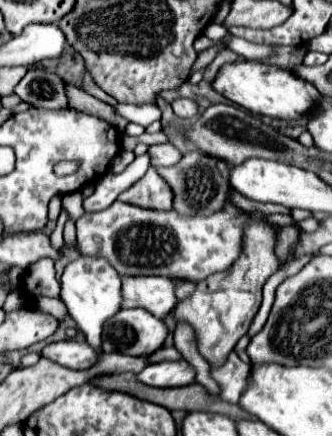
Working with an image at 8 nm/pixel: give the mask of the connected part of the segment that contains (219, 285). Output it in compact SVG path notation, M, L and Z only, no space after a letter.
M263 218L249 222L243 238L243 256L233 264L233 268L197 282L195 292L179 302L173 312L177 324L185 322L193 328L197 350L207 360L211 370L219 368L219 364L227 360L239 338L249 330L249 324L261 304L261 288L267 278L279 270L279 260L273 252L275 240L277 232Z

